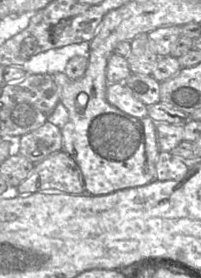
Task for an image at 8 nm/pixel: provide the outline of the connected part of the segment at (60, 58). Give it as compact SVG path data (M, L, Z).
M81 42L51 49L31 57L22 65L22 68L26 76L64 73L67 63L73 57L87 57L89 61L89 46L90 42Z

